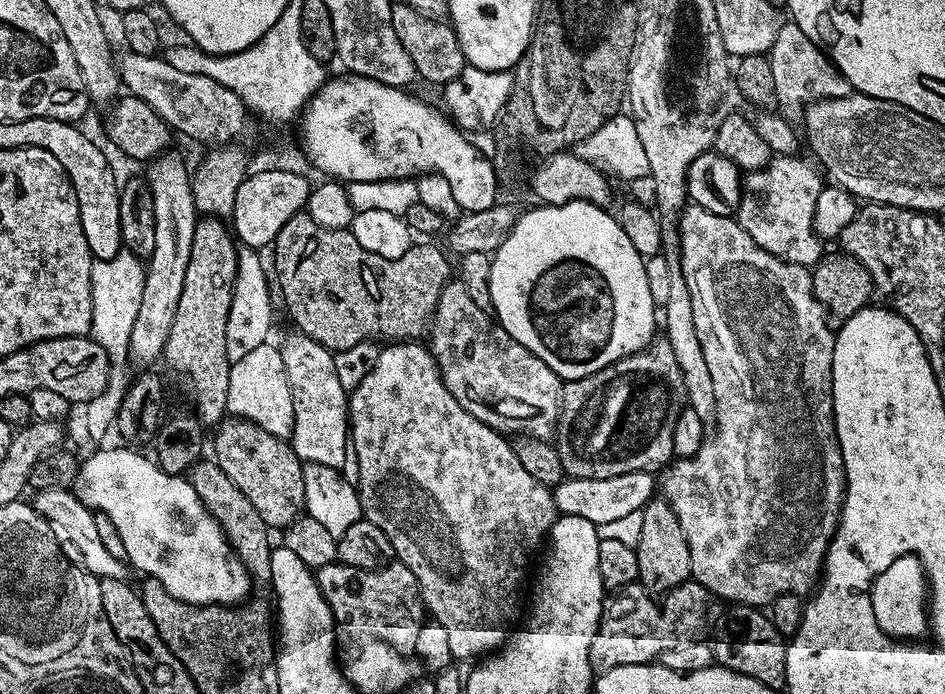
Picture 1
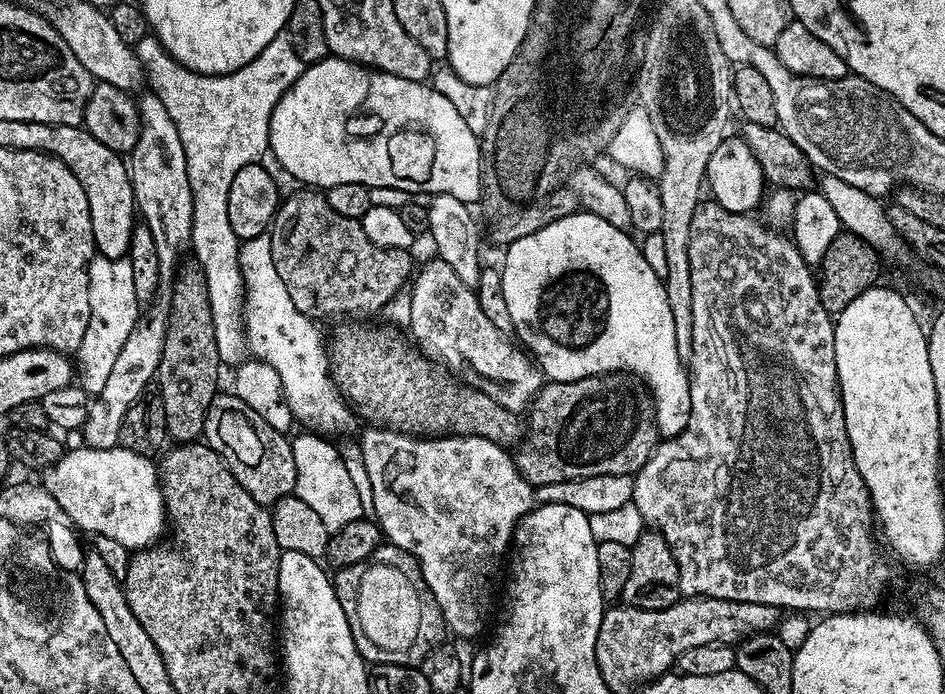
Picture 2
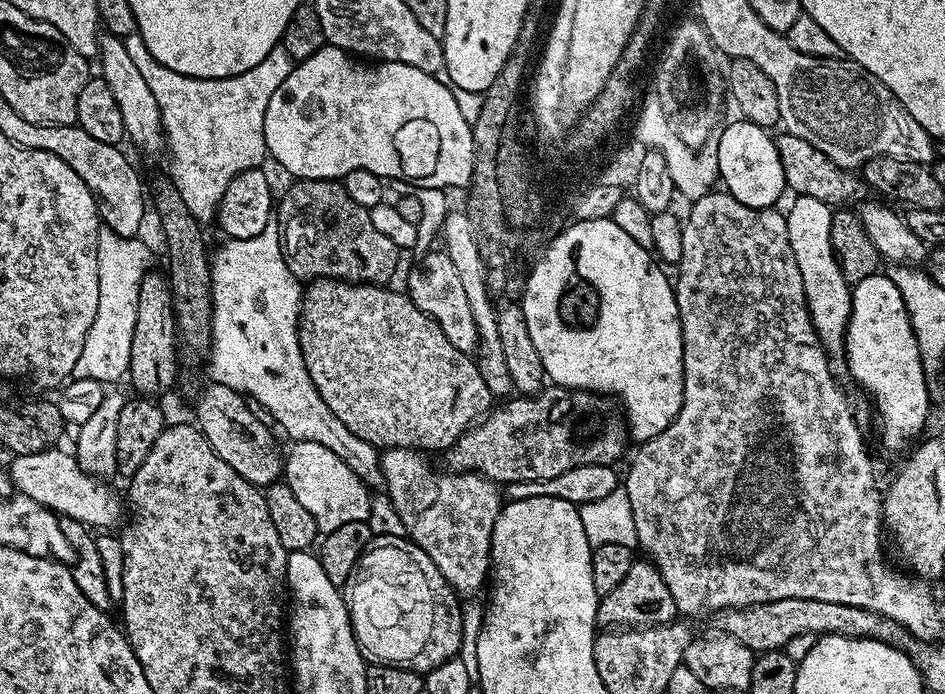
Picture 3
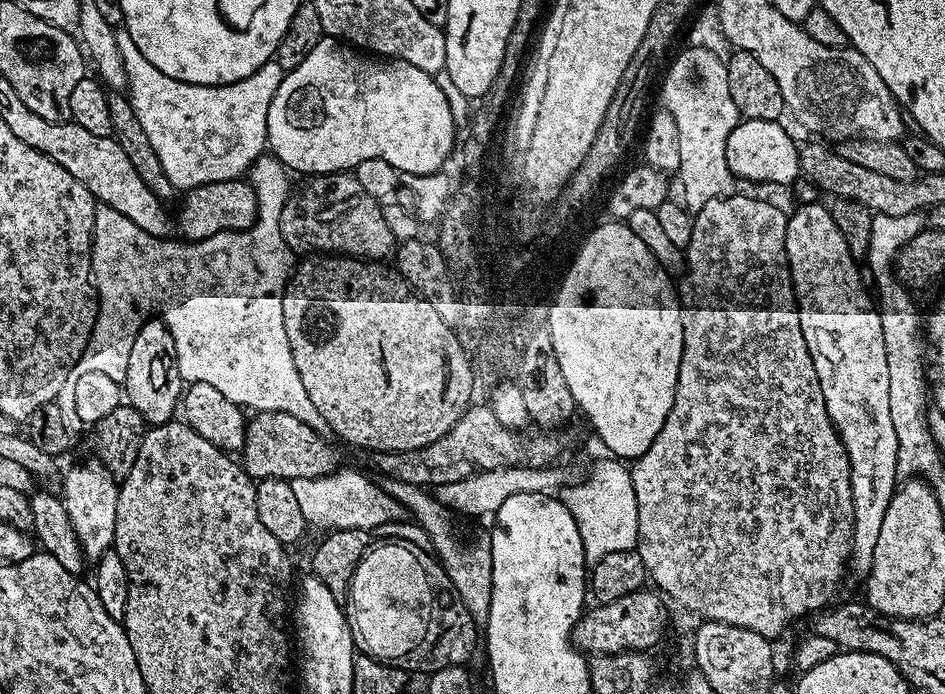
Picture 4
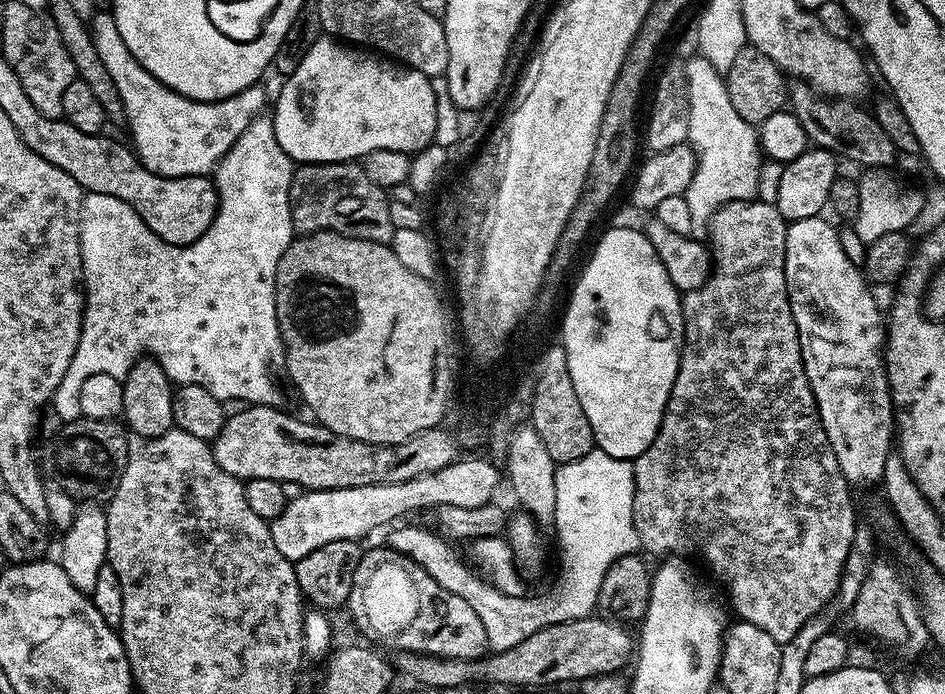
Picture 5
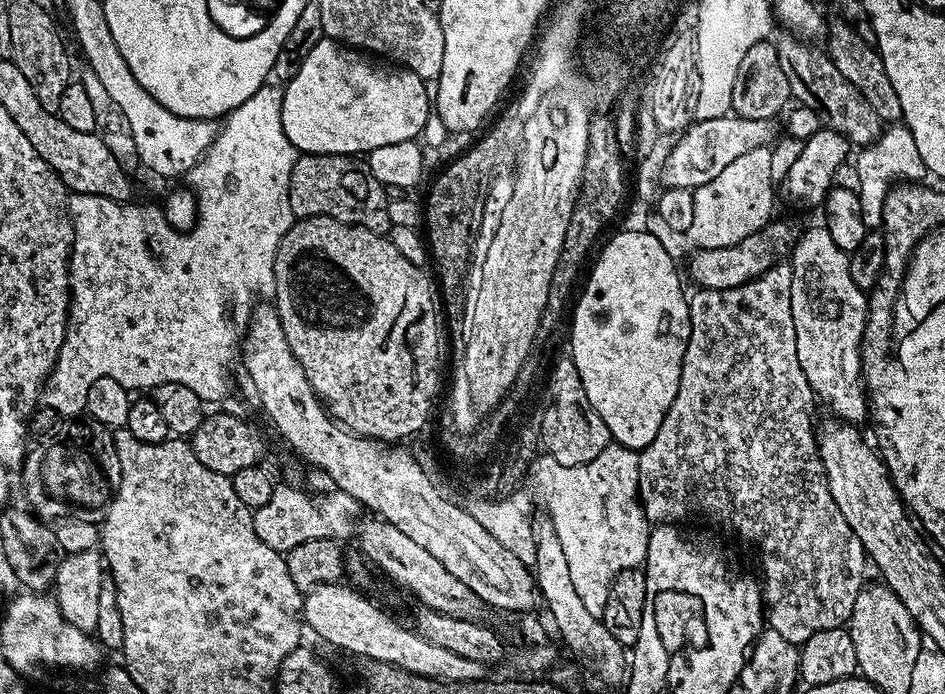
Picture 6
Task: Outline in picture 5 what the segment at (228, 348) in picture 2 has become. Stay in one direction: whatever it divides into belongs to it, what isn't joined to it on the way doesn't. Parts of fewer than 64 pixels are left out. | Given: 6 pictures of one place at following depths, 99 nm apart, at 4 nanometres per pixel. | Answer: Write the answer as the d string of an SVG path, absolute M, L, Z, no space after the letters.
M98 10L90 21L95 50L118 88L125 106L127 127L132 128L134 151L141 164L160 176L208 176L238 142L242 130L265 111L263 87L253 86L225 100L198 102L170 90L126 50L111 11Z

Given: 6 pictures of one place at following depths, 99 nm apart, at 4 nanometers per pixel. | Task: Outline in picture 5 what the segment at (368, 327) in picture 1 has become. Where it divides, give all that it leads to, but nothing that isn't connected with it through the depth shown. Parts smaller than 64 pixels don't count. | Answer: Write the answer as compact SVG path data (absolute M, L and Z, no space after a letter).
M359 163L301 164L292 173L292 185L288 197L292 207L292 226L297 233L337 232L343 236L353 236L359 240L369 240L379 244L388 244L392 239L394 229L388 209L390 201L387 191L370 182L370 178L366 178Z

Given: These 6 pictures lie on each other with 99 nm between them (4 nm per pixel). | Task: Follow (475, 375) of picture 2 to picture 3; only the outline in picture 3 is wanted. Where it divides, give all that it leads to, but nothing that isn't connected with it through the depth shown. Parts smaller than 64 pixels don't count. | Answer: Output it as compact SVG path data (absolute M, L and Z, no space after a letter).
M443 250L428 252L412 268L408 276L406 294L429 318L436 321L436 325L446 334L446 338L459 352L472 354L477 351L480 339L478 330L474 326L474 314L470 314L470 305L462 281L458 279L458 270L454 262Z

